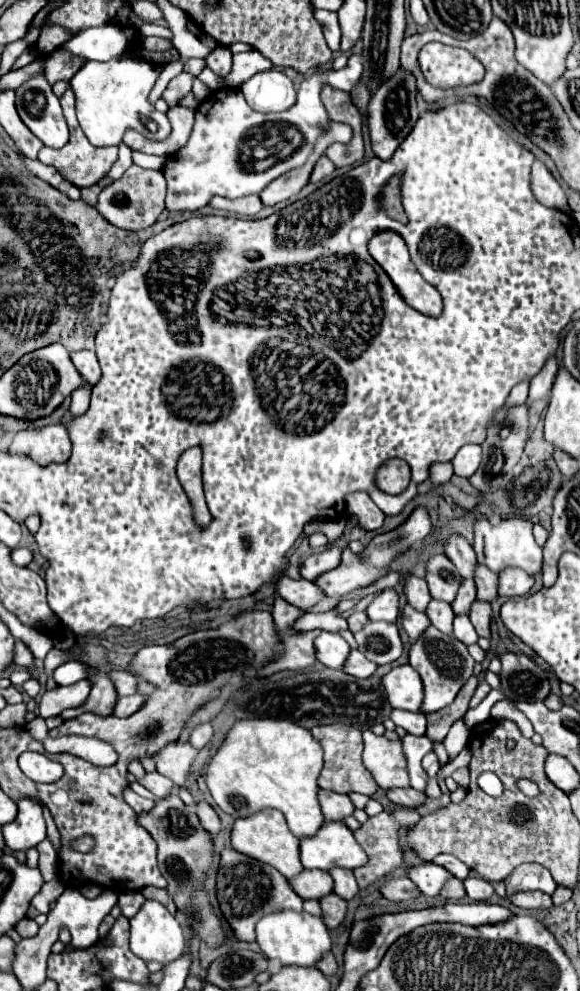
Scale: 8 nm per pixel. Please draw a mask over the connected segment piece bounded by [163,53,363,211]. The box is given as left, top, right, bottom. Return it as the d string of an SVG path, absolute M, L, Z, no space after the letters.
M351 53L347 67L315 73L305 79L297 91L297 103L283 113L253 111L241 89L223 87L213 91L195 111L195 127L187 145L171 155L163 167L167 179L167 209L195 211L205 207L213 195L235 199L261 193L277 177L303 167L331 125L329 113L319 99L321 85L329 83L334 88L351 90L359 81L361 71L361 55Z

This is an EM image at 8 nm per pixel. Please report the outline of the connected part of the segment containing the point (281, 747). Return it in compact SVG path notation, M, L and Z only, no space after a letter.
M245 719L231 727L205 775L215 803L225 813L237 819L251 817L261 809L279 809L291 833L303 839L313 837L325 823L317 797L321 769L321 745L307 729L279 719Z

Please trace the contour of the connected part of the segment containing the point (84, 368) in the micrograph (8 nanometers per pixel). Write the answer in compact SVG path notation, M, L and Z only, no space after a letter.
M87 349L75 351L75 353L71 353L71 361L85 381L89 381L91 385L95 385L99 381L101 369L99 369L99 363L97 363L95 351L87 351Z

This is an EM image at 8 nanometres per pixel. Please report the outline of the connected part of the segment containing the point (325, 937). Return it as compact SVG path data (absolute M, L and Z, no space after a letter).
M279 911L263 917L257 923L257 943L267 959L277 959L283 965L315 965L325 953L331 951L331 935L321 917L295 911Z

